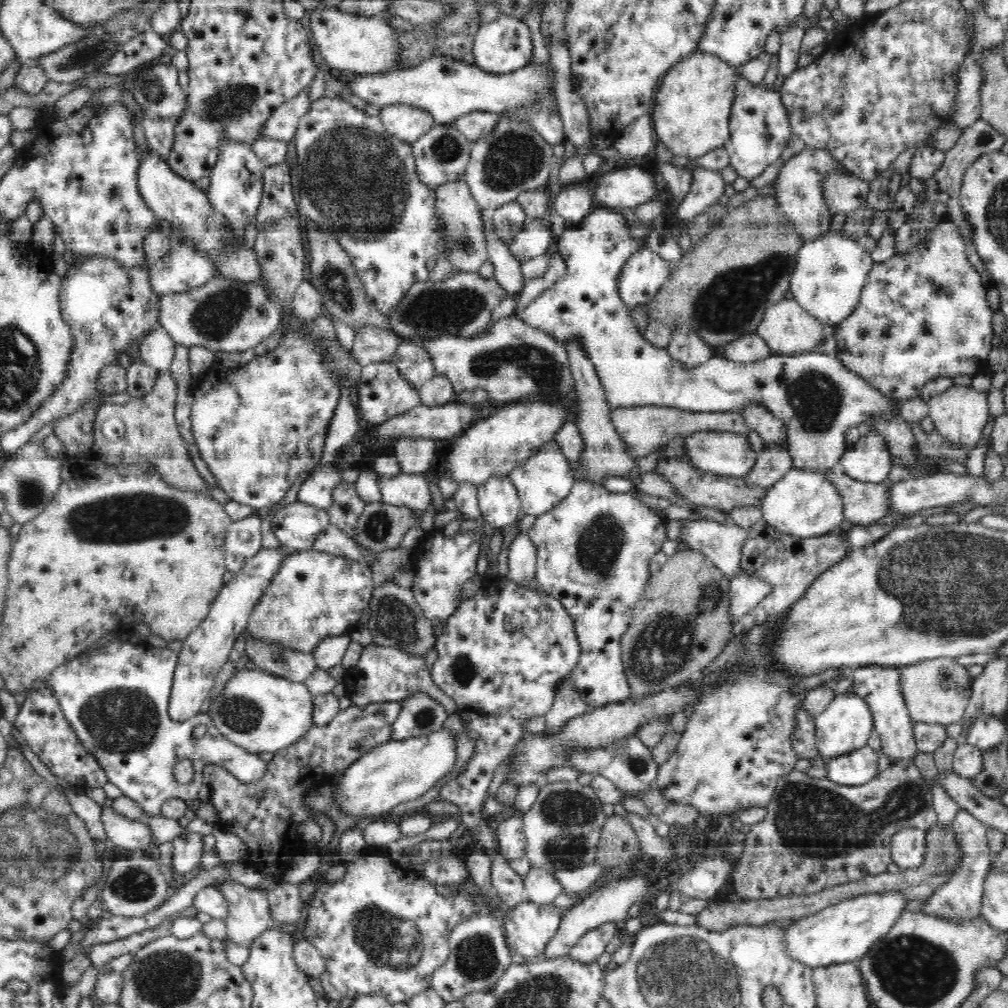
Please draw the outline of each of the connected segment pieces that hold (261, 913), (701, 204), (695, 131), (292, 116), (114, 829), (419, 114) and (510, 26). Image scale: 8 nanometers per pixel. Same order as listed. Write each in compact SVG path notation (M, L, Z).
M228 879L217 884L226 897L228 912L225 920L227 936L244 947L252 944L264 929L275 925L271 920L266 891Z
M694 168L692 172L692 186L684 202L678 206L679 225L688 232L688 224L696 218L698 213L711 212L724 197L725 186L721 172L713 172L706 168Z
M698 51L674 66L658 87L651 121L661 146L684 159L694 161L722 147L730 136L729 120L736 100L736 68L720 57Z
M310 86L302 90L296 98L292 98L270 115L262 128L262 137L274 140L290 141L296 134L300 119L310 108L308 93Z
M112 807L102 808L101 820L109 845L121 846L130 852L155 853L157 844L143 821L130 820Z
M386 106L379 112L384 128L399 142L414 144L435 125L435 120L424 110L410 106Z
M500 15L492 22L481 26L475 36L472 51L473 61L478 65L479 70L494 75L508 75L528 65L534 56L530 28L521 19Z

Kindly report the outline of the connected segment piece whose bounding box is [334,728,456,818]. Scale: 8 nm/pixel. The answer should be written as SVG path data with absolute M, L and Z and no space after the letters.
M445 728L431 732L428 736L414 737L394 744L386 744L386 748L378 748L378 752L370 752L366 760L358 760L350 772L340 775L340 784L335 794L335 802L348 816L370 817L387 812L401 802L416 800L440 780L456 762L454 750L454 734Z

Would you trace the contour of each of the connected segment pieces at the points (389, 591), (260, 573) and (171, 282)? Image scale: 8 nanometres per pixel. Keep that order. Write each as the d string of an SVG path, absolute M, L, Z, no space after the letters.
M386 581L374 588L369 605L370 618L363 625L371 632L374 645L394 648L422 659L435 648L437 638L434 636L434 623L424 616L412 589Z
M278 548L259 550L254 556L246 560L244 568L241 568L233 579L226 583L214 599L209 614L205 616L201 624L194 628L185 640L182 640L182 650L178 654L177 671L174 672L173 691L170 693L168 713L171 720L184 722L189 720L192 724L214 724L214 720L206 715L200 715L200 707L204 700L210 696L214 680L220 672L224 662L229 660L234 641L240 636L240 632L248 629L248 624L256 604L262 600L266 590L270 588L274 576L282 563L286 560L286 554Z
M175 239L169 251L150 264L148 271L150 288L158 299L190 292L215 278L215 266L205 254L194 252Z

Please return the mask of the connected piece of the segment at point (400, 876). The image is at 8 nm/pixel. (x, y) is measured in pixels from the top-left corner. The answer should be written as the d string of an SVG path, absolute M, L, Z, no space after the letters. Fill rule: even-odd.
M360 844L363 854L357 860L344 862L346 873L342 880L325 883L316 880L311 901L306 904L304 928L301 936L313 944L326 960L321 985L327 998L340 1001L342 998L379 996L388 1002L407 1003L414 995L428 990L432 976L438 967L445 964L449 955L449 936L463 920L480 914L474 899L467 893L440 895L423 874L406 869L398 862L379 853L380 847Z

